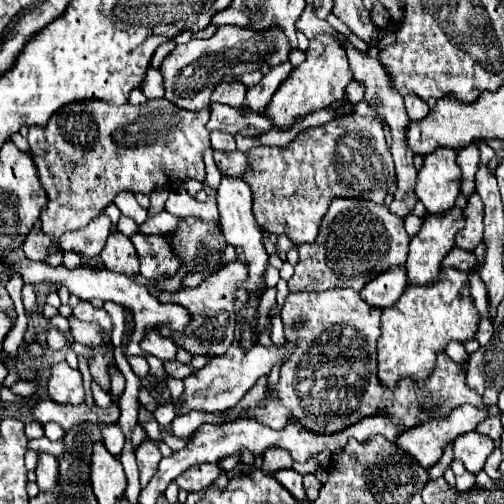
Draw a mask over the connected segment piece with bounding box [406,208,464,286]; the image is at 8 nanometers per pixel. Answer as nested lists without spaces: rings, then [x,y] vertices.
[[[454,208],[444,216],[426,216],[422,222],[420,232],[412,238],[410,242],[410,254],[406,260],[406,270],[408,270],[408,284],[428,284],[434,282],[434,278],[438,278],[440,268],[442,268],[442,260],[446,258],[446,254],[454,248],[454,236],[458,230],[462,230],[464,226],[464,210],[462,208]]]

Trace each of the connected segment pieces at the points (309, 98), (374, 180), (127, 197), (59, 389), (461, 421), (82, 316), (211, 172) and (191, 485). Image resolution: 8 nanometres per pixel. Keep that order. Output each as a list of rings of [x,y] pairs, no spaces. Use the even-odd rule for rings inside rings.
[[[320,34],[310,42],[310,48],[306,50],[306,62],[300,64],[276,90],[274,98],[270,100],[270,106],[262,114],[274,122],[274,128],[288,130],[298,118],[304,118],[316,110],[328,108],[332,102],[342,100],[344,90],[348,82],[352,80],[350,68],[348,68],[348,56],[340,42],[336,42],[328,34]]]
[[[346,114],[312,132],[316,134],[314,144],[302,146],[302,152],[296,152],[292,144],[286,148],[250,148],[246,152],[248,170],[242,174],[242,180],[252,188],[260,228],[276,236],[286,234],[296,246],[316,240],[320,220],[334,198],[350,196],[382,204],[390,186],[396,184],[396,170],[380,120]]]
[[[122,192],[122,194],[118,194],[116,200],[114,200],[114,204],[120,208],[120,212],[122,212],[124,216],[132,218],[136,224],[144,224],[144,220],[146,220],[148,214],[146,214],[146,210],[136,202],[136,198],[134,198],[132,192]]]
[[[60,362],[52,368],[48,380],[48,396],[60,404],[82,404],[84,402],[84,386],[82,374],[72,370],[66,362]]]
[[[496,388],[484,390],[484,398],[482,398],[482,400],[484,400],[484,402],[482,402],[482,408],[468,406],[468,404],[466,404],[466,406],[458,406],[458,408],[452,410],[452,414],[450,414],[448,418],[444,418],[444,420],[434,420],[434,422],[430,420],[430,422],[422,424],[422,426],[412,428],[412,430],[408,430],[406,434],[398,436],[398,442],[396,442],[396,444],[398,444],[402,450],[406,450],[408,454],[412,454],[424,468],[432,468],[432,466],[440,460],[440,456],[442,456],[442,452],[444,452],[444,448],[446,448],[448,444],[452,444],[458,436],[476,430],[476,426],[488,416],[488,408],[494,406],[496,400],[498,400],[498,390],[496,390]]]
[[[80,300],[78,306],[72,310],[72,316],[78,320],[88,320],[88,322],[98,322],[104,328],[104,334],[110,336],[112,332],[112,320],[104,308],[94,308],[90,302]]]
[[[206,151],[203,155],[203,160],[206,172],[204,184],[206,184],[206,186],[214,186],[214,188],[218,188],[218,185],[221,182],[221,174],[214,162],[213,151]]]
[[[198,464],[180,474],[176,478],[176,484],[186,492],[202,492],[220,476],[220,472],[222,470],[218,468],[218,464]]]

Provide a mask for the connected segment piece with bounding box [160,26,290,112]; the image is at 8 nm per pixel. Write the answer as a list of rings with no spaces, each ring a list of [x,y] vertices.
[[[222,26],[208,40],[190,40],[188,44],[176,46],[160,66],[164,74],[166,100],[182,110],[202,110],[210,104],[210,94],[214,86],[226,76],[240,76],[250,70],[260,70],[262,66],[278,66],[288,60],[288,40],[284,32],[274,26],[270,30],[254,32],[238,26]]]

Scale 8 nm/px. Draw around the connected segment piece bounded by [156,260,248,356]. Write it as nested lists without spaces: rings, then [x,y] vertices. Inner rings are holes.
[[[230,262],[226,264],[220,272],[208,276],[200,286],[196,288],[184,288],[178,292],[160,292],[158,300],[160,302],[178,302],[180,306],[186,306],[190,310],[190,326],[182,334],[170,334],[166,326],[156,326],[158,332],[166,338],[170,338],[176,346],[184,348],[190,356],[200,356],[200,354],[212,354],[212,356],[222,356],[234,342],[234,330],[236,330],[236,314],[234,314],[234,294],[236,294],[236,284],[246,280],[248,270],[242,262]]]

